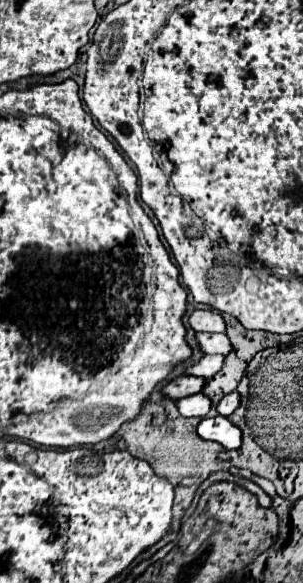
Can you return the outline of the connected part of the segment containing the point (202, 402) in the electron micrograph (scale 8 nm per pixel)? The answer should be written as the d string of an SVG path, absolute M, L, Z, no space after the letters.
M197 393L191 397L179 399L177 407L183 417L205 417L211 411L211 399L203 393Z

